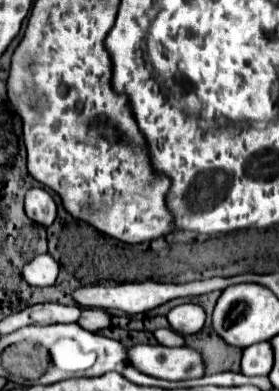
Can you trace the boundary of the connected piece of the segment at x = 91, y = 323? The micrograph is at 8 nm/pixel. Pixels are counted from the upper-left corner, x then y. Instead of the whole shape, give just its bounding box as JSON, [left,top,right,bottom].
[78,309,112,333]

